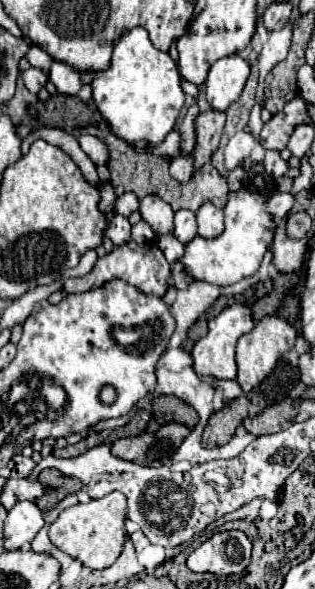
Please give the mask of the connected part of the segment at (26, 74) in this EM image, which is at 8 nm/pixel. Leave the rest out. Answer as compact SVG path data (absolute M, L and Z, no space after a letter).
M34 67L22 71L21 76L25 87L35 94L38 94L48 81L48 75L42 69L34 69Z

